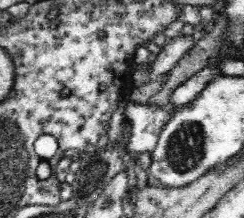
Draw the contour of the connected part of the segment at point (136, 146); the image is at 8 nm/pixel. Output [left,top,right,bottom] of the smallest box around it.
[124,104,172,154]

